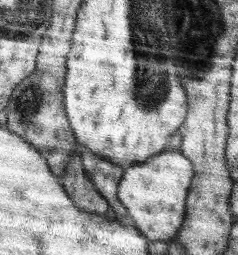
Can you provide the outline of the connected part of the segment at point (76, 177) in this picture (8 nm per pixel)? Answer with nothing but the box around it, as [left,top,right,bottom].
[62,145,109,216]

